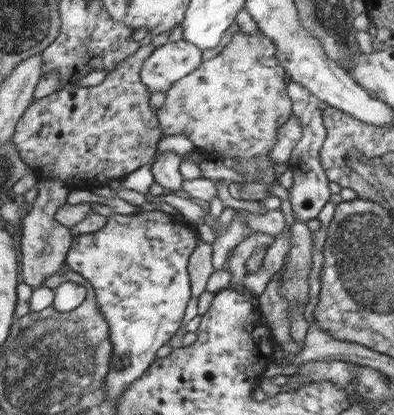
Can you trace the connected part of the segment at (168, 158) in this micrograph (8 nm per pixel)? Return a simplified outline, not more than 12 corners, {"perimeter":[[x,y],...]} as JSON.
{"perimeter":[[173,151],[157,153],[152,170],[164,191],[183,188],[183,156]]}

